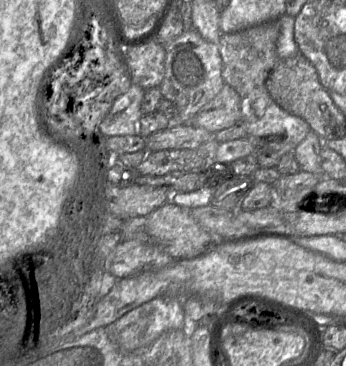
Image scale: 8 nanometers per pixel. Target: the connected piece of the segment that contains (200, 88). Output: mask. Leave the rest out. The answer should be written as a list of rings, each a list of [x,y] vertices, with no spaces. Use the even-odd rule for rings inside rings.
[[[195,29],[184,30],[171,43],[162,44],[165,48],[165,73],[159,86],[163,98],[174,104],[174,115],[171,125],[184,125],[193,118],[199,110],[211,101],[223,88],[222,59],[216,43],[206,41]]]

